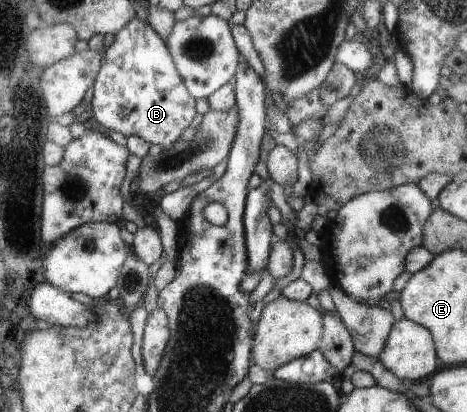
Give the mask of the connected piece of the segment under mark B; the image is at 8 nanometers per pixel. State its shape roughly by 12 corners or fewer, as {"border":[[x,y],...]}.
{"border":[[132,18],[114,35],[91,116],[168,148],[195,97],[165,39]]}

